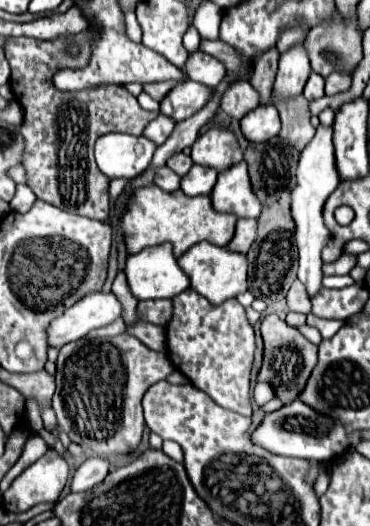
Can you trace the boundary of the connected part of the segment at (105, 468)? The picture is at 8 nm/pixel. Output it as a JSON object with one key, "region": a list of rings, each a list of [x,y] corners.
{"region":[[[87,459],[73,475],[71,491],[87,491],[99,485],[105,475],[109,473],[109,461],[107,459]]]}

